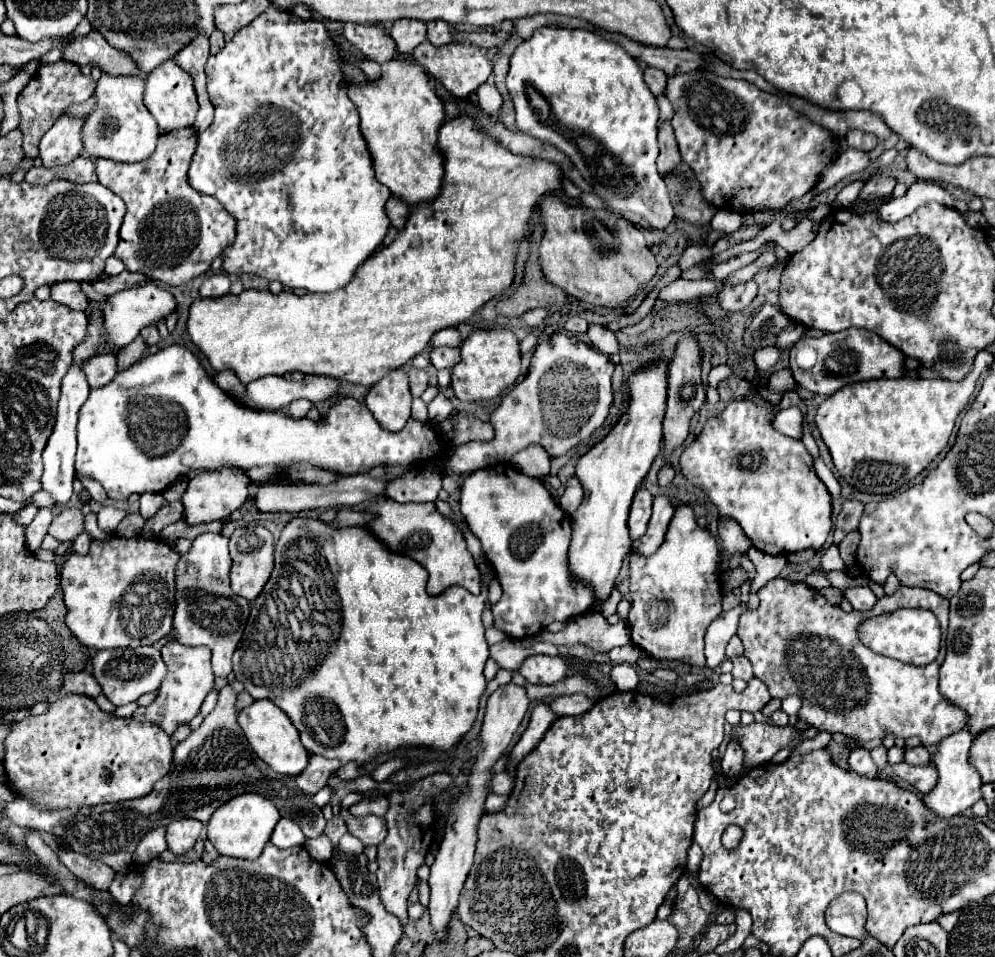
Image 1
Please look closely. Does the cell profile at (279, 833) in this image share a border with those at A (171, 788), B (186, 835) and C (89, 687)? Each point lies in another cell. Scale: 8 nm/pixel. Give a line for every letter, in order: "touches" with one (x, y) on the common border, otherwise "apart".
A: touches (296, 823)
B: apart
C: apart

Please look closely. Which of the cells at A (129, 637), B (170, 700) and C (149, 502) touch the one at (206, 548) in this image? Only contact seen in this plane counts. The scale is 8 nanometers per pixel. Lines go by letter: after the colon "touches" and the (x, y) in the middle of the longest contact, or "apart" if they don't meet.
A: touches (175, 595)
B: touches (198, 645)
C: apart

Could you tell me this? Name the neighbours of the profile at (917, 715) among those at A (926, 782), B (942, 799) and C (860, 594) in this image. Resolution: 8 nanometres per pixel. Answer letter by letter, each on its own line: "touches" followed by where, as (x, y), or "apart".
A: apart
B: touches (946, 736)
C: touches (868, 610)

